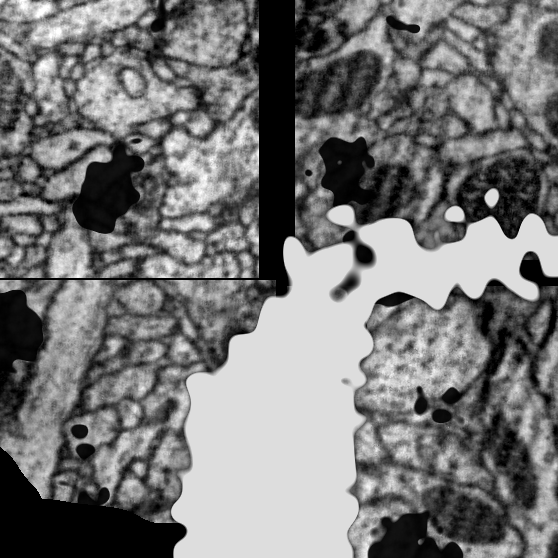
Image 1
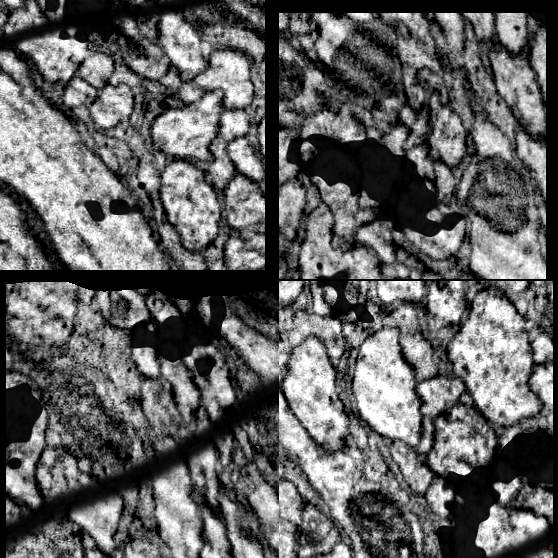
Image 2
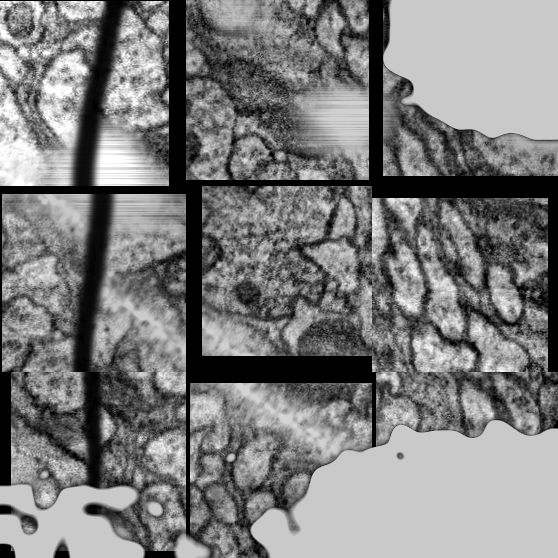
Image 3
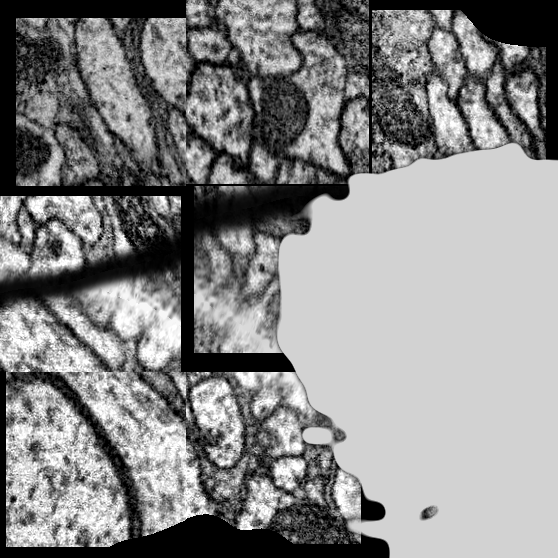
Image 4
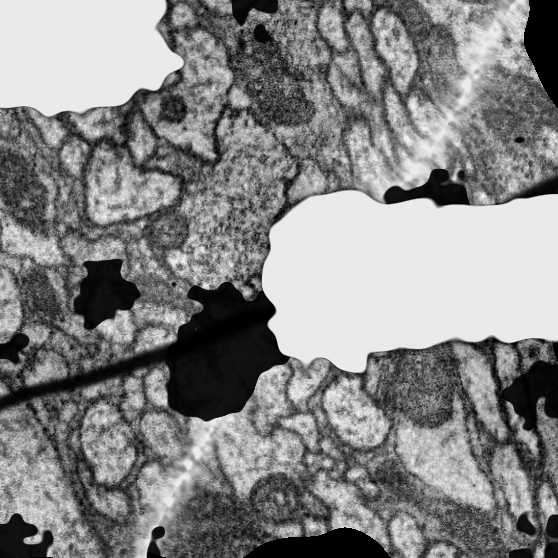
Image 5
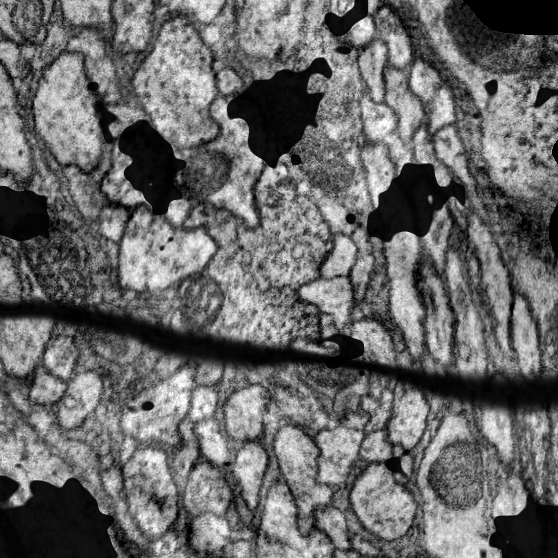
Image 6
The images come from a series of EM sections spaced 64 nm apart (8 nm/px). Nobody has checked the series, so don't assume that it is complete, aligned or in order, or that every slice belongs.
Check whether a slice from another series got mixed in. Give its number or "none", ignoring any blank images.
1

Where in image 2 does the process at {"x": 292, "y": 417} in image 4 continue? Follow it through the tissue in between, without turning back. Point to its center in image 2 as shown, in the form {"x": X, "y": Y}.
{"x": 248, "y": 208}

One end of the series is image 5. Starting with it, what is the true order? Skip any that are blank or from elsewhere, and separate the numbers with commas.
5, 2, 6, 3, 4

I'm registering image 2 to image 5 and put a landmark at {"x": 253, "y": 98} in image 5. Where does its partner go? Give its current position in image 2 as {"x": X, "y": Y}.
{"x": 70, "y": 440}

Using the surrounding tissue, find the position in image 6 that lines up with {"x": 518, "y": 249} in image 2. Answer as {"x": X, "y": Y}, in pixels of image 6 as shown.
{"x": 467, "y": 524}

